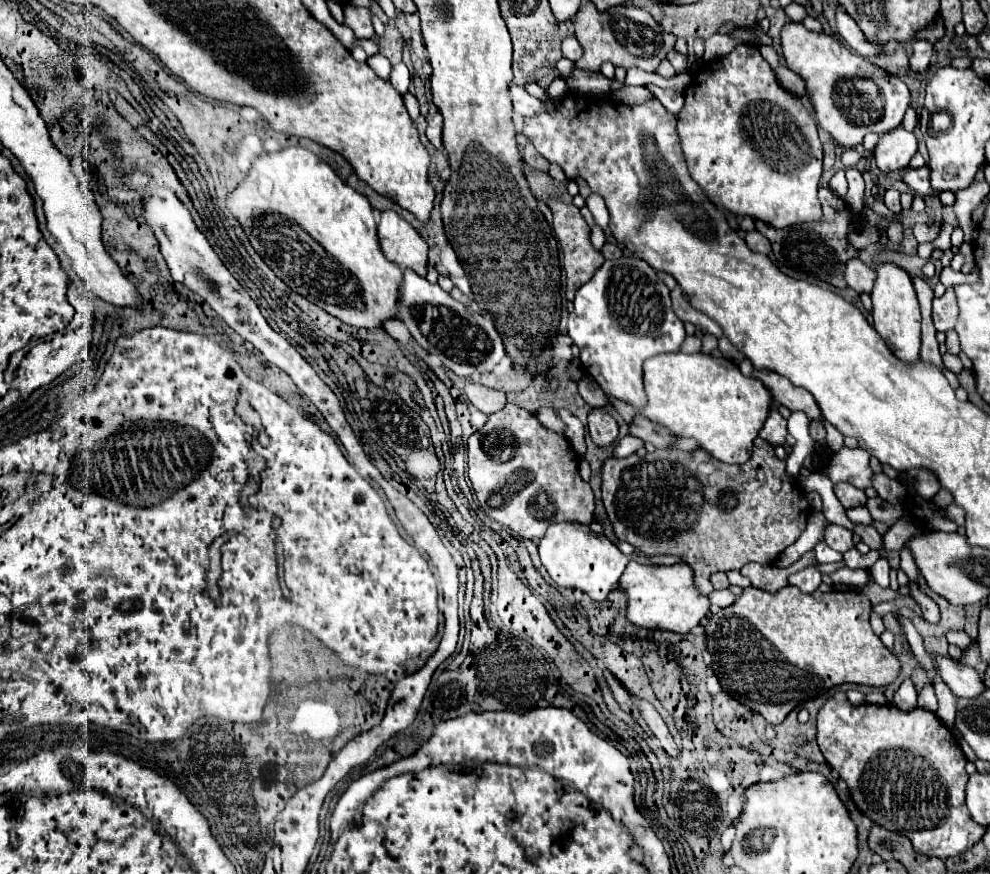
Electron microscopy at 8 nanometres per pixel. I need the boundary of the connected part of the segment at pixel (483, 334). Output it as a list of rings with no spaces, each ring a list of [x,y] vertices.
[[[403,269],[403,281],[397,299],[397,317],[401,317],[413,339],[425,351],[437,355],[441,363],[457,375],[471,377],[475,373],[487,373],[505,357],[507,351],[503,347],[503,339],[497,333],[489,313],[479,315],[469,311],[439,285],[431,285],[415,271]]]

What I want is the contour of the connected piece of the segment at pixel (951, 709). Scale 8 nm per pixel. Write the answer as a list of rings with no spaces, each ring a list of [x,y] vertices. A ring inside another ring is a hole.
[[[936,672],[936,676],[933,682],[935,695],[937,695],[937,701],[939,701],[939,709],[937,709],[937,717],[941,719],[941,723],[945,727],[953,727],[955,723],[955,713],[957,713],[957,697],[949,691],[949,687],[941,681],[939,672]]]

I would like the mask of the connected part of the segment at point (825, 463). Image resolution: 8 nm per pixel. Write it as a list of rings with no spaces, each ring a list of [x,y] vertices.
[[[841,447],[839,451],[833,451],[833,455],[827,451],[825,457],[821,457],[817,473],[829,477],[833,483],[851,483],[859,489],[867,489],[873,483],[873,471],[869,467],[869,453],[863,449],[849,449]]]

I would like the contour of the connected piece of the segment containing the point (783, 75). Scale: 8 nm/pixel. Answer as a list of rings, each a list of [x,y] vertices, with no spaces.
[[[780,65],[775,71],[775,74],[779,83],[784,89],[787,89],[787,91],[797,96],[805,94],[806,86],[804,80],[793,71],[784,65]]]

